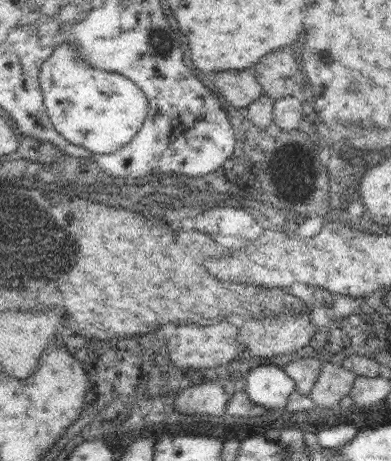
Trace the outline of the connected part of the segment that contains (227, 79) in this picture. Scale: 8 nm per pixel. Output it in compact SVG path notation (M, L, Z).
M220 71L214 77L214 87L222 97L220 103L234 109L246 109L262 95L262 87L252 71Z

